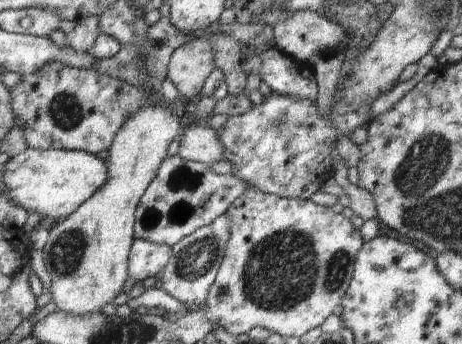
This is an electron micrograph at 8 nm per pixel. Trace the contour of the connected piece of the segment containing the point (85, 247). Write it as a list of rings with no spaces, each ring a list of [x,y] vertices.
[[[146,102],[144,106],[139,107],[137,111],[133,115],[130,115],[123,126],[119,128],[119,131],[115,134],[113,138],[111,147],[109,147],[109,157],[105,160],[106,168],[108,169],[108,178],[103,185],[95,191],[95,193],[82,203],[69,217],[63,219],[63,221],[59,221],[50,229],[50,234],[48,236],[47,242],[43,247],[43,255],[44,255],[44,262],[47,271],[49,271],[49,275],[51,276],[51,286],[49,291],[52,295],[52,301],[55,301],[57,304],[57,310],[63,310],[66,314],[75,314],[78,316],[82,316],[85,314],[94,314],[97,312],[101,312],[101,308],[105,306],[107,303],[112,303],[114,297],[121,292],[123,287],[123,283],[129,276],[128,272],[128,257],[130,254],[130,249],[133,243],[134,237],[134,213],[141,199],[141,196],[145,193],[147,187],[155,176],[157,175],[157,170],[161,167],[163,160],[167,157],[167,149],[169,149],[169,144],[177,135],[180,135],[183,131],[181,124],[179,124],[179,118],[171,114],[171,112],[161,104],[157,102]]]

